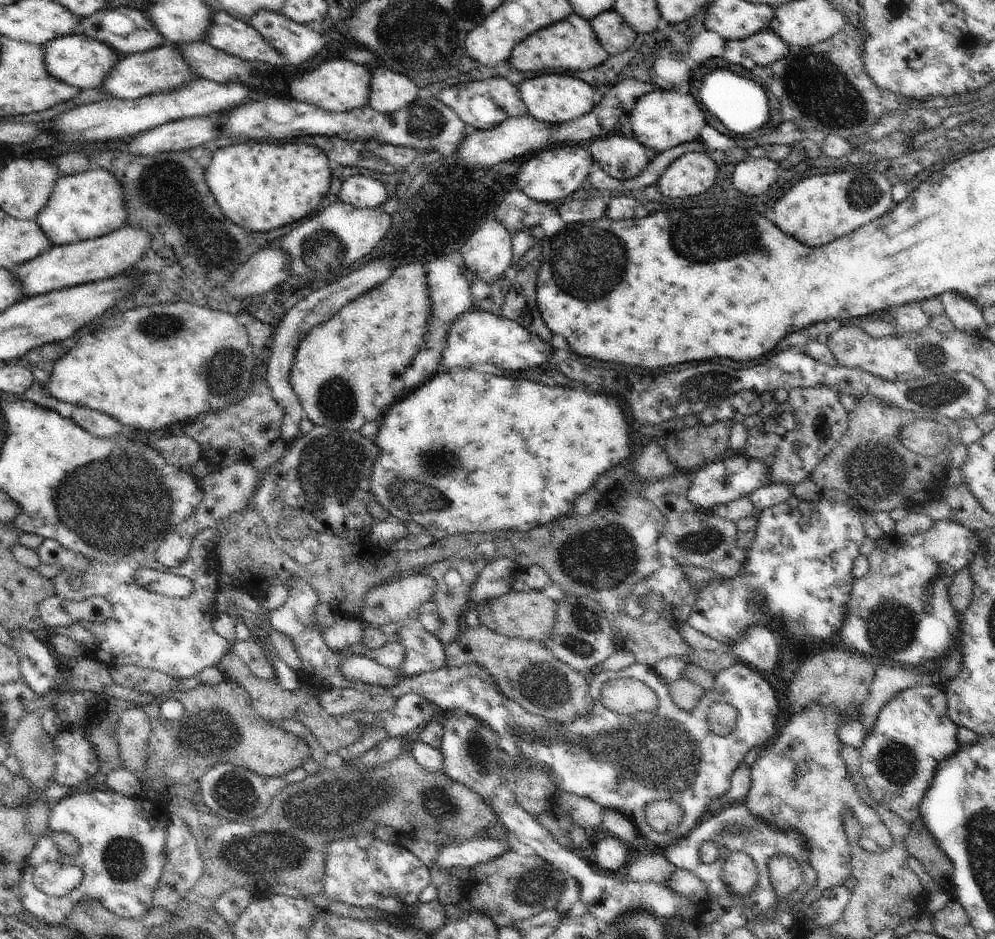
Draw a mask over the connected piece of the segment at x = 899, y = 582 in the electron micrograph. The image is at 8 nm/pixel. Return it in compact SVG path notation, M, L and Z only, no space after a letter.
M952 520L930 523L922 533L913 536L890 532L878 538L874 550L868 555L868 572L852 584L846 619L836 632L842 648L875 662L897 666L924 665L945 656L960 636L960 615L950 602L950 584L954 576L968 567L978 546L977 534Z

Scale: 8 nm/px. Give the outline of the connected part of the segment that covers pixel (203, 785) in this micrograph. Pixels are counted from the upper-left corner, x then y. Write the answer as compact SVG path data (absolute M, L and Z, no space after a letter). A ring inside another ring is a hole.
M223 763L210 768L200 780L200 793L196 798L200 808L208 810L217 816L222 816L223 820L242 822L246 825L249 821L254 821L263 816L270 808L274 796L277 796L284 788L290 784L300 783L305 780L306 775L302 767L292 770L286 776L276 776L273 778L262 777L246 768L238 768L231 763Z

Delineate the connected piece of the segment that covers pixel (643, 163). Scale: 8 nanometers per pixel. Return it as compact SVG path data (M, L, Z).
M618 134L595 139L585 147L594 163L605 174L618 180L636 178L651 161L642 144Z

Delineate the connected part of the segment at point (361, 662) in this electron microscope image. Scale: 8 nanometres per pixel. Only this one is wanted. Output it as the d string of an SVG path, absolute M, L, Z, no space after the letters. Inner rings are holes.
M352 655L343 660L344 664L338 664L338 674L346 680L358 680L362 683L384 686L388 690L395 687L395 670L378 665L367 657Z

